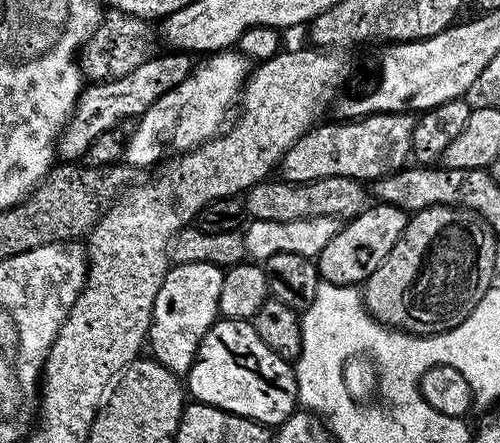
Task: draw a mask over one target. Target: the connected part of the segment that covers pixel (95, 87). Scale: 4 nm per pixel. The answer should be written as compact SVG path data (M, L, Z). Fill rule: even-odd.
M188 52L163 53L149 56L126 76L104 82L92 82L81 89L72 119L64 125L56 143L56 153L65 163L72 164L83 159L92 141L102 136L102 132L114 128L116 123L127 118L139 119L141 114L148 111L150 104L154 104L166 92L170 92L178 84L182 84L182 80L188 78L194 69L193 55Z

